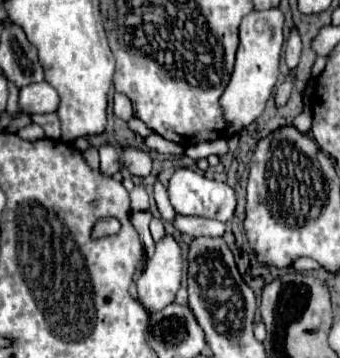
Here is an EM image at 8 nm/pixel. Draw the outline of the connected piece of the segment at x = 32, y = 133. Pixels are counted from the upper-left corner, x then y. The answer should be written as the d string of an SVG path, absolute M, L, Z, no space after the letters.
M31 123L31 125L23 127L17 135L19 135L19 137L23 137L23 139L27 139L27 141L35 141L35 139L43 139L43 137L45 137L43 129L41 129L39 125L35 125L35 123Z

